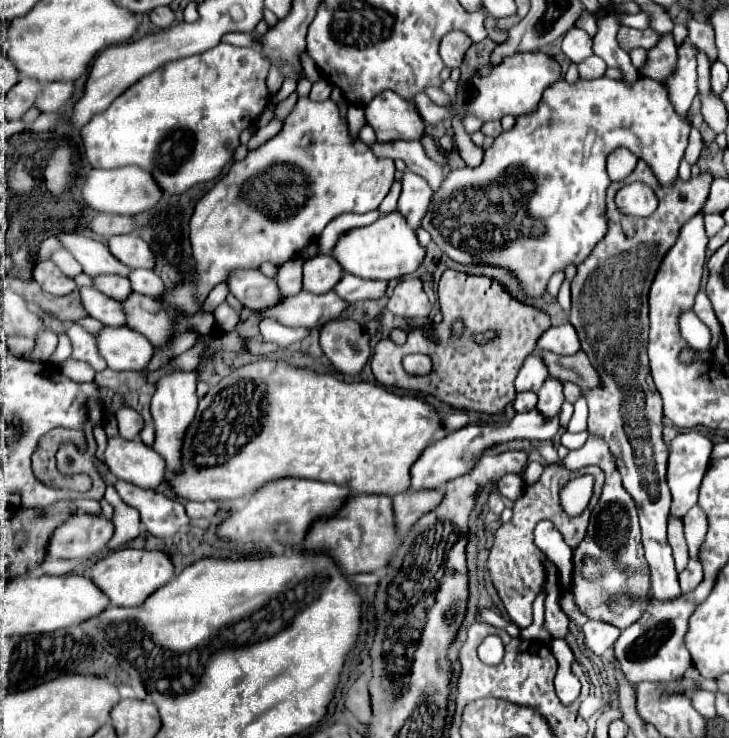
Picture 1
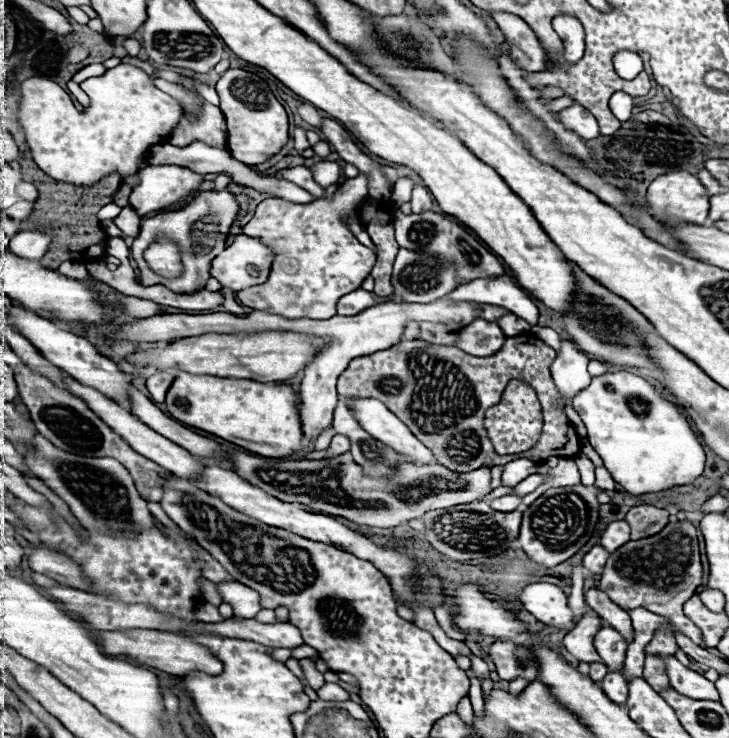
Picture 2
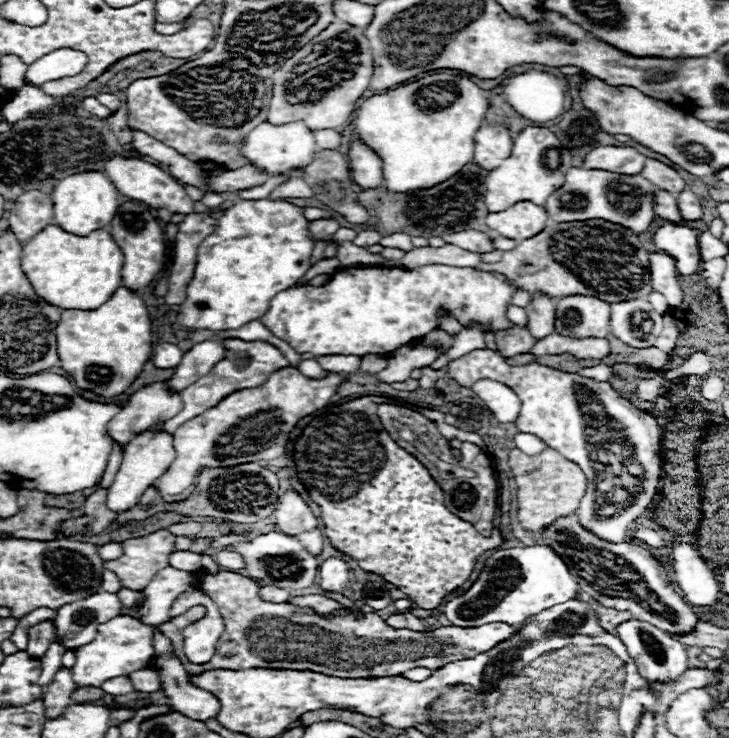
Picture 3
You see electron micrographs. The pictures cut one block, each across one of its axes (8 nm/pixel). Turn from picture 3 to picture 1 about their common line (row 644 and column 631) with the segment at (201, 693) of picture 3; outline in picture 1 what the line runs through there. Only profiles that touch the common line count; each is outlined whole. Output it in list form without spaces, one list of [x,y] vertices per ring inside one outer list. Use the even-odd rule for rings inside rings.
[[[614,150],[608,156],[608,176],[612,182],[622,182],[626,176],[630,176],[630,172],[634,170],[638,158],[630,152],[630,150]]]

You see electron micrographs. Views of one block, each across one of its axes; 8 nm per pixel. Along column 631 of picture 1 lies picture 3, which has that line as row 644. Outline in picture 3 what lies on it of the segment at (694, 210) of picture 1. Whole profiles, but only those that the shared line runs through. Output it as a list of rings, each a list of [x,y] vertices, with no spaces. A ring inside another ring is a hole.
[[[220,570],[218,574],[204,574],[204,580],[200,582],[200,590],[210,596],[216,606],[222,612],[224,618],[224,632],[220,640],[216,642],[216,654],[212,656],[210,662],[206,664],[192,664],[188,658],[184,660],[184,638],[182,630],[200,618],[204,614],[202,606],[192,606],[188,612],[176,616],[174,620],[160,624],[158,628],[174,642],[176,654],[186,666],[190,674],[202,674],[210,670],[246,670],[246,668],[270,668],[270,670],[312,670],[328,676],[338,676],[338,678],[380,678],[380,676],[394,676],[402,674],[404,670],[410,668],[442,668],[450,660],[462,660],[466,656],[476,656],[478,652],[486,652],[486,648],[492,648],[498,644],[498,640],[506,640],[514,632],[514,626],[508,624],[484,624],[484,626],[474,626],[474,628],[460,628],[460,626],[442,626],[430,632],[412,632],[412,630],[394,630],[384,624],[384,620],[374,614],[374,612],[362,612],[362,616],[356,616],[350,610],[336,610],[328,616],[318,616],[312,608],[300,608],[290,602],[266,602],[260,598],[260,582],[248,576],[242,576],[238,572],[226,572]]]

